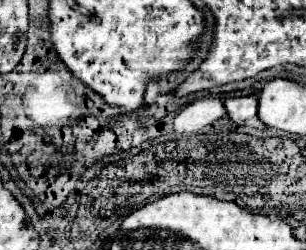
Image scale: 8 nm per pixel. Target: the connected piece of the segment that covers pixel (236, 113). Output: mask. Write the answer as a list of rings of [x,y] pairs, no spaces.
[[[246,95],[246,97],[228,97],[224,99],[224,107],[228,111],[228,117],[236,125],[246,125],[254,129],[266,129],[266,125],[258,119],[258,97]]]

